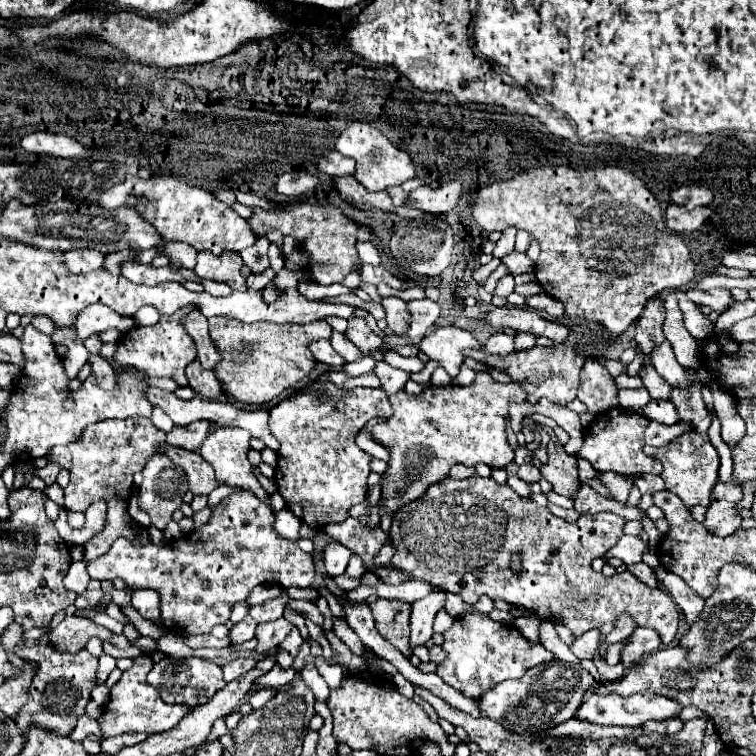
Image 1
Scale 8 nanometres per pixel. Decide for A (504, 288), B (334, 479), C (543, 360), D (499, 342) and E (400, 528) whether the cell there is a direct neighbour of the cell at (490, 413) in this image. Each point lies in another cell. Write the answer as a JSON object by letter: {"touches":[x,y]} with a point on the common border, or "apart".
{"A":"apart","B":{"touches":[391,407]},"C":{"touches":[522,389]},"D":"apart","E":{"touches":[422,496]}}

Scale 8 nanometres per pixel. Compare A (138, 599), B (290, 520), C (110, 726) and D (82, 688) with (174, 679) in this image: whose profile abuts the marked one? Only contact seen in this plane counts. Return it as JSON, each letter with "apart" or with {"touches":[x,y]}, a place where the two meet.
{"A":"apart","B":"apart","C":{"touches":[160,694]},"D":"apart"}

